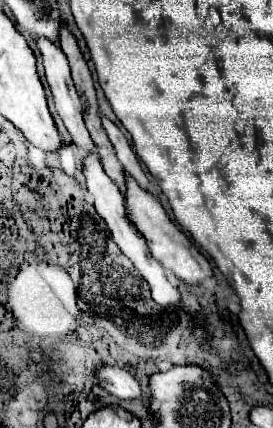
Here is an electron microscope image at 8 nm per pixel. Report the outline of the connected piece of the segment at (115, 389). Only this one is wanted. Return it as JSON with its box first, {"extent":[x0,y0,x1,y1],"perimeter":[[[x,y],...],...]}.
{"extent":[95,366,141,398],"perimeter":[[[101,366],[95,372],[99,386],[117,398],[141,398],[139,382],[119,366]]]}

